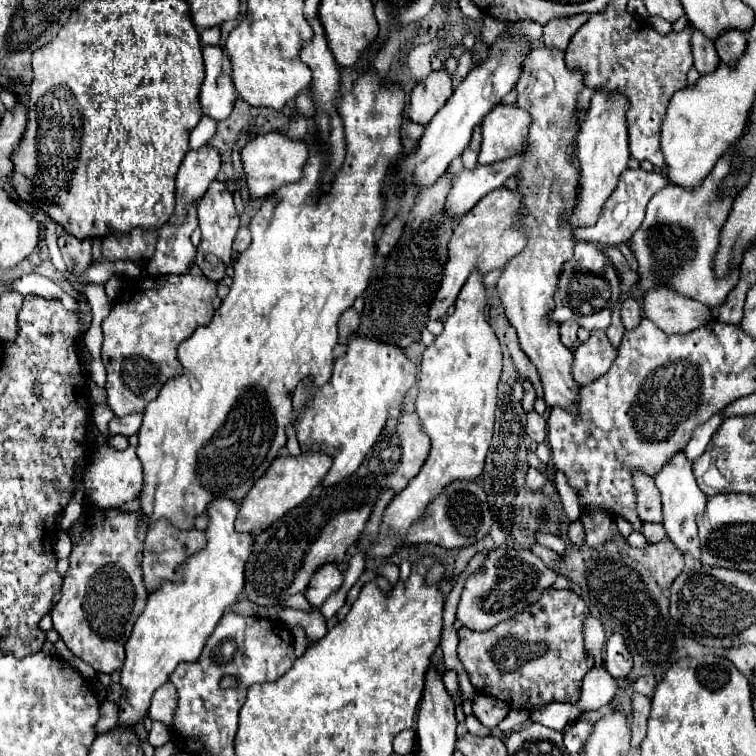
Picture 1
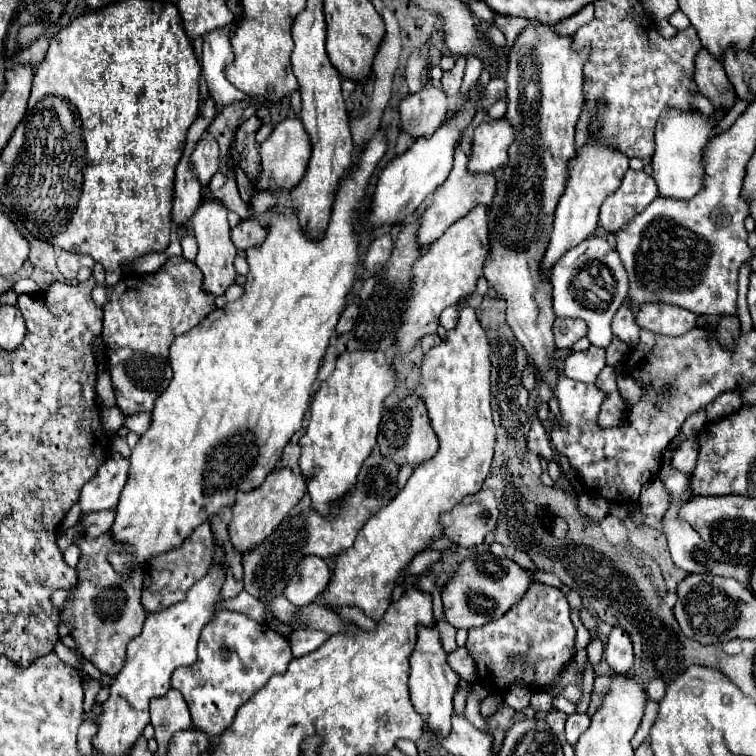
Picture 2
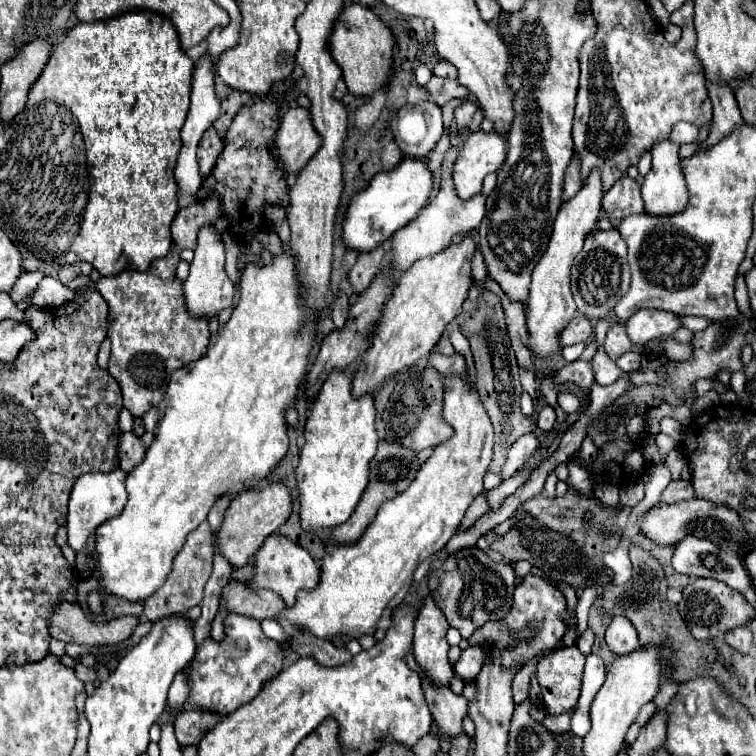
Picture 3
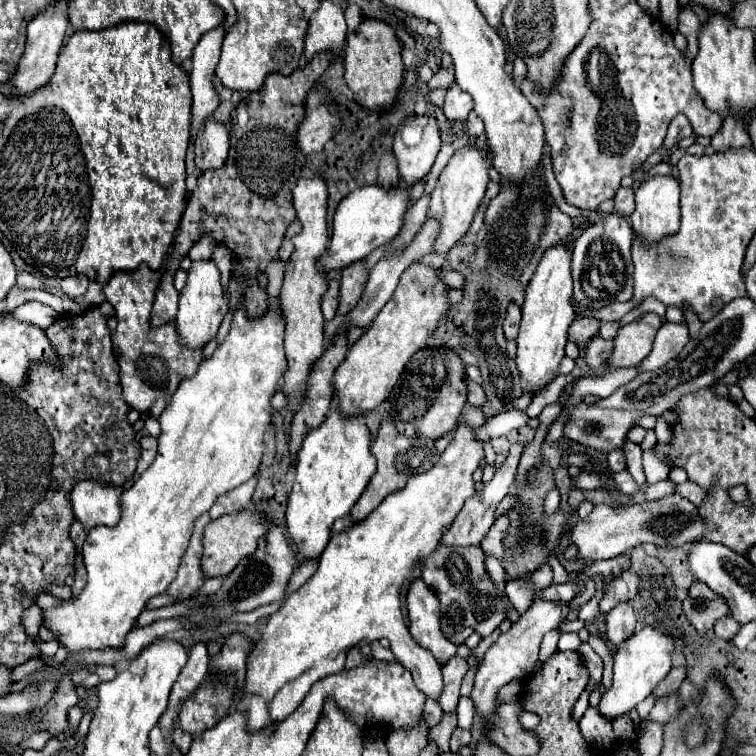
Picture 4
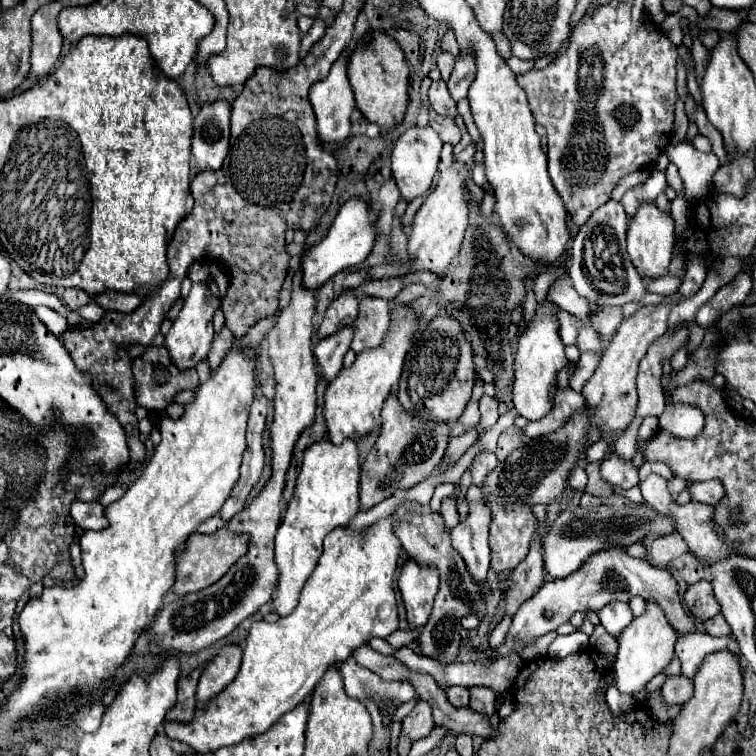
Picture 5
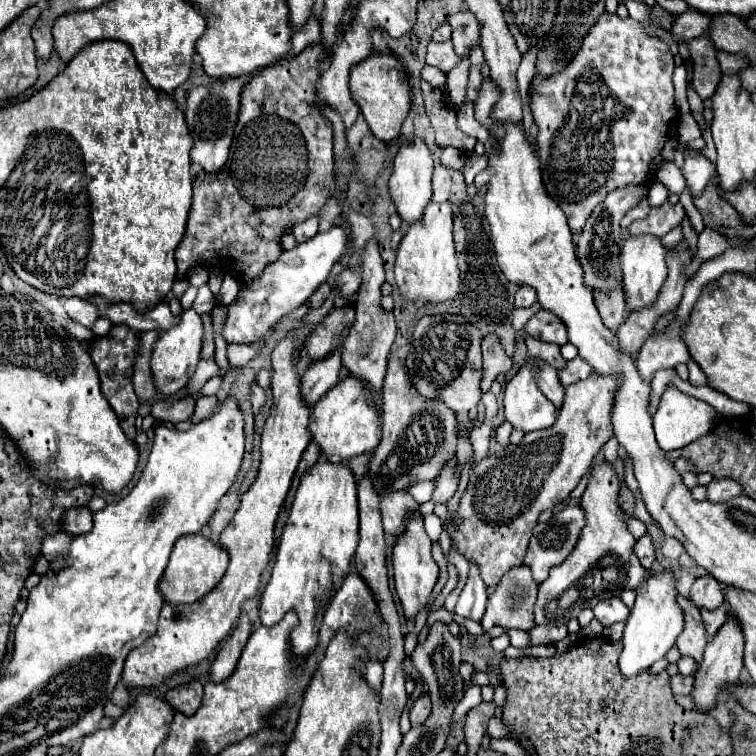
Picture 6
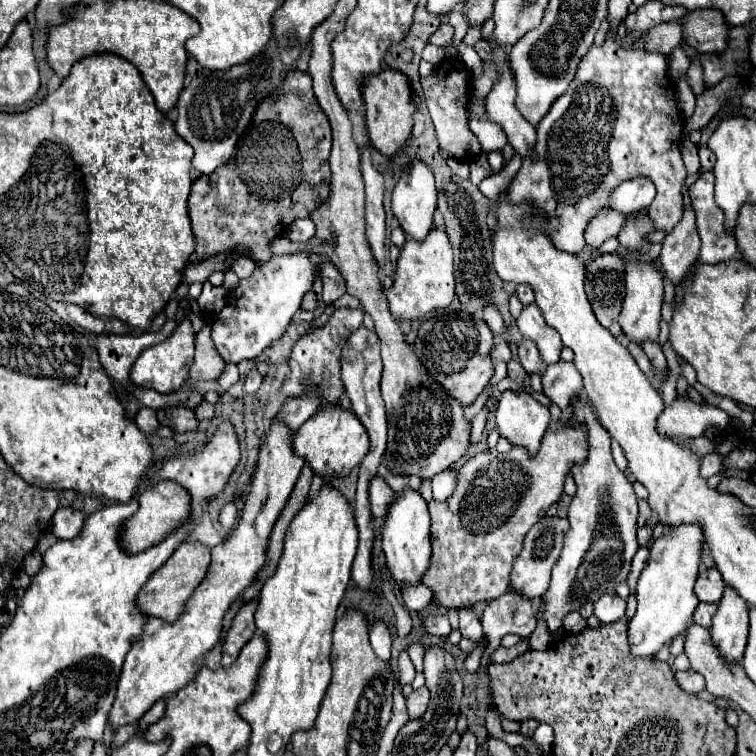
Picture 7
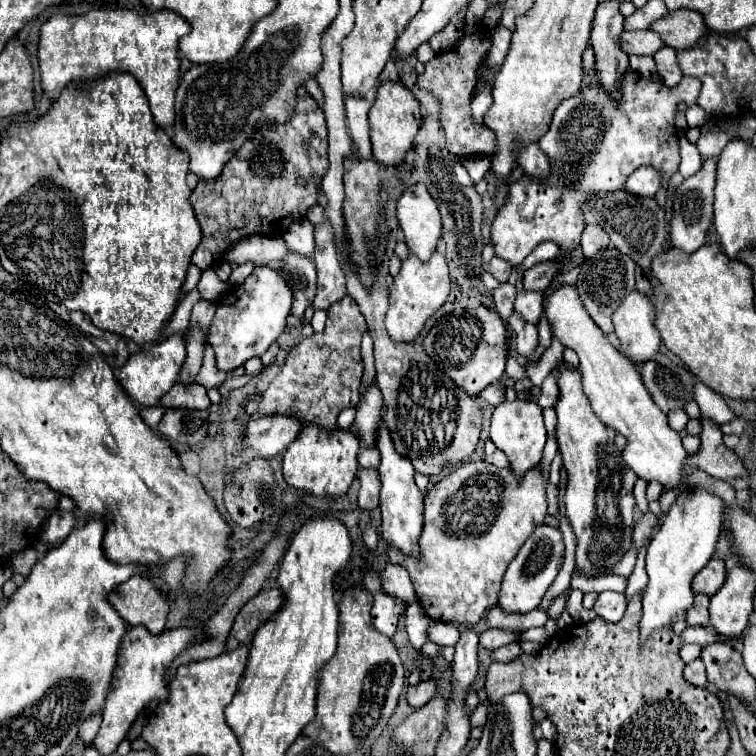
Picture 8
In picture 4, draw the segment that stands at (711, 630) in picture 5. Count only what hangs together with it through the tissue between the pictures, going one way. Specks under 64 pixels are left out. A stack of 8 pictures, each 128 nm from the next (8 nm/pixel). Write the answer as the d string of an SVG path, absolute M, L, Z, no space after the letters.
M724 616L714 624L714 634L722 640L730 640L740 630L740 624L732 616Z

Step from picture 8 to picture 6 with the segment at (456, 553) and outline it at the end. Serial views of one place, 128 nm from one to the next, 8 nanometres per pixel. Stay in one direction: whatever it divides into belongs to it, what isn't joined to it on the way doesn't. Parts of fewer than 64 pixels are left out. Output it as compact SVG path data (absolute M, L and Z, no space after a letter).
M590 374L586 380L568 386L556 424L550 430L542 430L534 436L530 432L524 436L520 446L504 448L500 456L490 454L484 460L480 460L470 474L468 486L460 498L460 506L456 512L448 512L446 504L434 506L434 514L442 520L442 524L448 524L452 546L466 560L478 564L480 576L488 588L496 586L510 568L522 564L524 552L528 548L528 540L532 536L532 528L536 526L540 512L562 504L570 496L570 492L576 488L580 478L590 470L594 456L612 436L610 412L612 412L616 386L618 382L612 376L598 376L598 374Z

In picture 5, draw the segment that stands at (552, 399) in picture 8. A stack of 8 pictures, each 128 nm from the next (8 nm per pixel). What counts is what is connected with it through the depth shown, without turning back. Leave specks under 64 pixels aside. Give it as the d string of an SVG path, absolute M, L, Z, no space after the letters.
M584 352L580 356L576 368L574 368L574 374L570 376L570 388L576 390L576 392L580 392L582 386L584 386L584 382L594 374L598 362L600 362L600 354L596 354L596 352Z

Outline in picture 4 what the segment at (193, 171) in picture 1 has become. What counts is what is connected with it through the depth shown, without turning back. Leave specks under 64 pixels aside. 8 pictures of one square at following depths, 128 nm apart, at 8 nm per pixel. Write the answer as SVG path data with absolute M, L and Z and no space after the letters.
M206 120L202 132L196 136L196 156L194 164L198 170L216 170L222 168L228 158L230 134L224 124L216 120Z

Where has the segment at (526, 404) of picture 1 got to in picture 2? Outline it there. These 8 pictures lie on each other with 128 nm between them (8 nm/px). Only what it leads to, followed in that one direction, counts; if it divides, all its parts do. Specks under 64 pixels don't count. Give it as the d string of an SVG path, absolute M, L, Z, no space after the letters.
M530 362L526 364L526 368L522 372L522 384L528 392L534 392L534 388L536 388L536 368Z

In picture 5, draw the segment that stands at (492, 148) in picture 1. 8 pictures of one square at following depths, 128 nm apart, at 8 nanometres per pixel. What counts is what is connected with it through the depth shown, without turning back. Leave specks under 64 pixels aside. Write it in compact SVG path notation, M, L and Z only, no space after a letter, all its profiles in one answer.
M456 162L440 174L436 188L428 194L422 208L416 212L412 228L408 232L408 260L412 262L410 272L430 270L436 276L446 276L448 268L456 262L464 230L468 226L468 192L464 188L466 166Z

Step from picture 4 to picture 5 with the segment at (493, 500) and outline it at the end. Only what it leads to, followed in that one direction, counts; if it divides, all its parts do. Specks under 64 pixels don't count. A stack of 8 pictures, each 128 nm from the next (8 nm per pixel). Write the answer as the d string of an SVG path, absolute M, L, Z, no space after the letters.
M470 486L466 496L470 502L470 516L452 530L452 548L464 558L468 572L472 572L472 578L476 578L480 586L490 568L488 528L492 514L478 486Z

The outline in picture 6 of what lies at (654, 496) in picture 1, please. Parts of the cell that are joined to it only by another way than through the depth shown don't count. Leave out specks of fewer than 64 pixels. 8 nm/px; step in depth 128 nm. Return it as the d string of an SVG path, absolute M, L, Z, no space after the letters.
M714 478L708 484L708 500L712 502L726 502L734 496L742 496L744 490L740 488L740 484L736 480L730 478Z

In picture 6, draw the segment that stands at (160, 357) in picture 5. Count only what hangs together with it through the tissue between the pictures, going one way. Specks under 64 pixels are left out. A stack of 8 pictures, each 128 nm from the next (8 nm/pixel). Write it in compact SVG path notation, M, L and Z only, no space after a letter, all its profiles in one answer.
M166 400L166 402L156 402L152 406L152 416L162 422L178 424L190 420L192 414L194 414L192 400Z

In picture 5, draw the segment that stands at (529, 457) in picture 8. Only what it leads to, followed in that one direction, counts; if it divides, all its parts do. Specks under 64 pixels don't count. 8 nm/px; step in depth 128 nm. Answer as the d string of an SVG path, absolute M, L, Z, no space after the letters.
M544 300L538 304L536 316L532 324L524 330L518 352L516 352L516 376L512 384L512 408L526 420L536 422L542 420L552 408L552 392L556 392L556 372L568 362L564 356L564 344L558 336L558 320L556 320L556 304Z

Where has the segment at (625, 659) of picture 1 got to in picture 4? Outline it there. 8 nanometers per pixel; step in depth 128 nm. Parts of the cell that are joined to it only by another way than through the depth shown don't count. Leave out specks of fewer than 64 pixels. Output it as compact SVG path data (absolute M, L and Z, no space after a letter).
M616 604L608 614L606 614L606 636L620 646L626 638L630 638L634 634L636 628L636 618L634 618L634 610L630 604Z

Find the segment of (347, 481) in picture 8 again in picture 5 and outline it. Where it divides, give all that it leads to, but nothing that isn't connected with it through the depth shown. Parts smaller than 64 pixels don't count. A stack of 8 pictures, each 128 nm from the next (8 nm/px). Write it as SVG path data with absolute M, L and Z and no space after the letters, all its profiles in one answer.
M394 306L390 330L382 346L366 350L356 356L356 362L350 368L344 368L336 380L332 380L324 394L324 420L326 436L332 444L342 444L342 440L360 440L382 428L382 404L388 394L398 386L404 356L410 348L410 338L418 330L418 318L410 306Z

